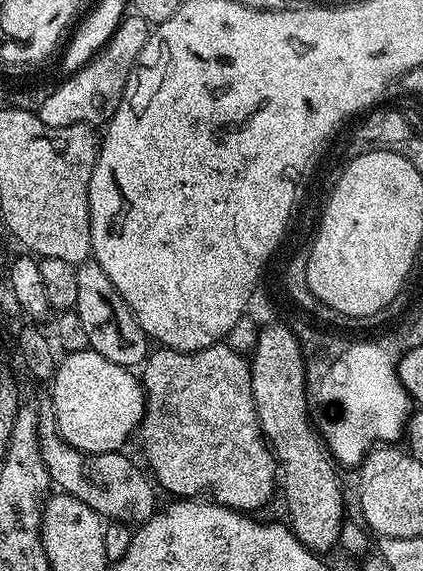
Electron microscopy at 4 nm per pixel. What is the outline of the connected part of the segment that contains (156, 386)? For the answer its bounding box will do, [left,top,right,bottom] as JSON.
[141,345,277,513]

